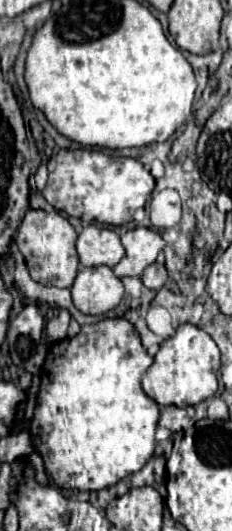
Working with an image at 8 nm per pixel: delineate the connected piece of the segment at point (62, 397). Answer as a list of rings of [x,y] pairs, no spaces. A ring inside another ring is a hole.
[[[105,318],[99,320],[95,324],[85,324],[81,326],[81,332],[73,338],[65,338],[61,342],[55,342],[45,358],[45,364],[41,368],[41,390],[39,390],[39,398],[37,398],[37,408],[35,408],[35,416],[31,420],[31,440],[33,440],[33,448],[43,456],[45,462],[45,470],[47,474],[53,478],[53,484],[59,488],[71,488],[71,490],[103,490],[107,486],[117,484],[119,480],[127,478],[133,472],[139,472],[147,460],[153,456],[155,452],[155,428],[157,428],[157,420],[159,420],[159,406],[155,400],[151,400],[143,388],[141,388],[141,376],[145,374],[145,370],[153,364],[153,358],[147,354],[147,350],[141,344],[139,332],[135,330],[135,326],[125,320],[125,318]]]

